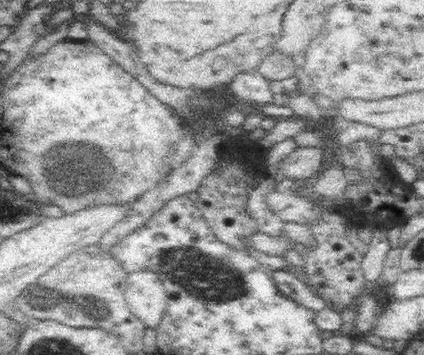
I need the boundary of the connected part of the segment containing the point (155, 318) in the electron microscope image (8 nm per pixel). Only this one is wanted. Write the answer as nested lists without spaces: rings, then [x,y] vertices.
[[[143,268],[129,273],[127,283],[127,303],[131,311],[143,321],[146,327],[155,329],[167,307],[167,293],[159,279],[159,274],[151,268]]]

